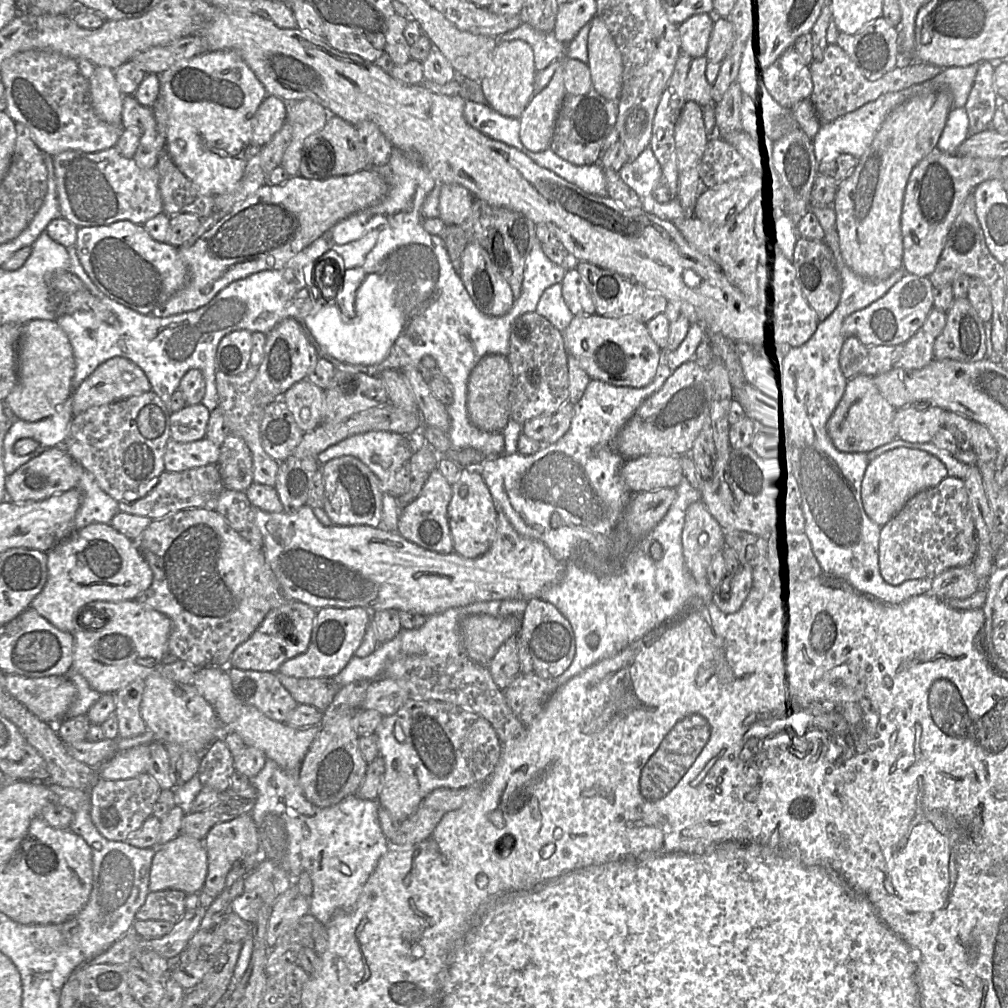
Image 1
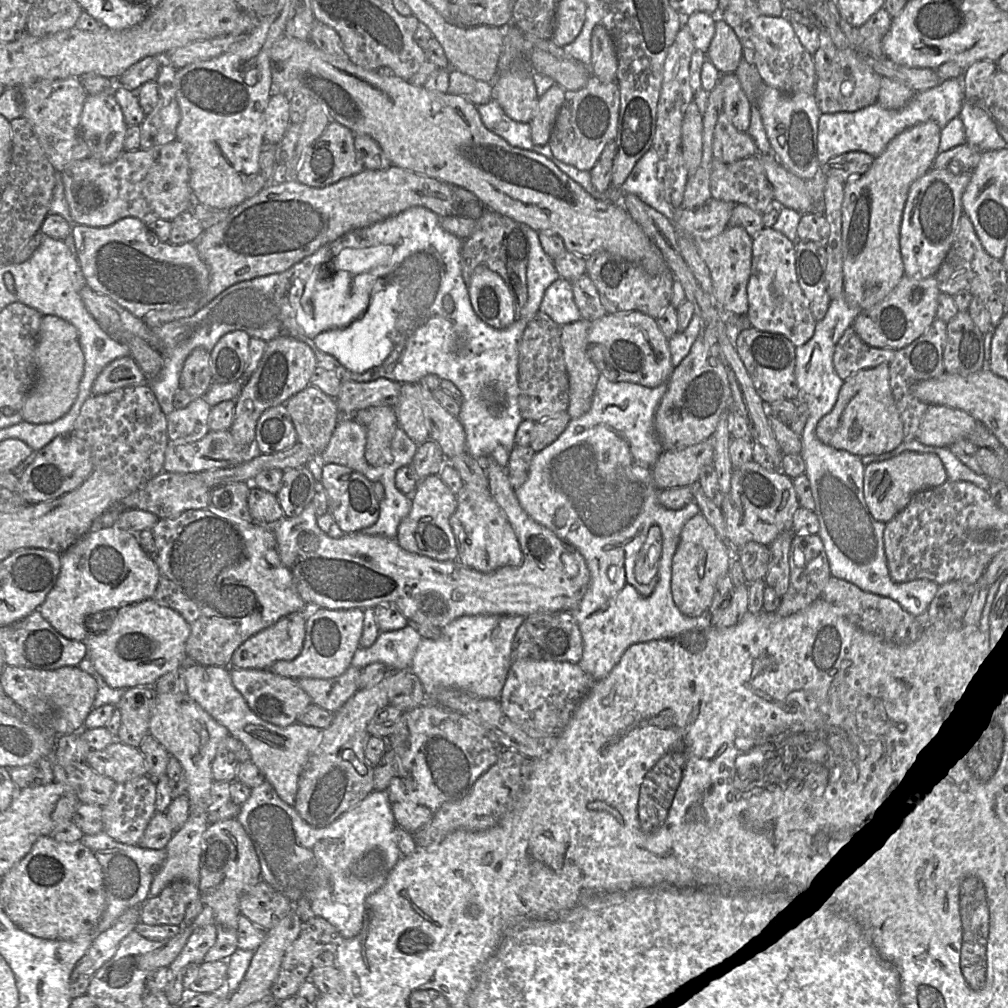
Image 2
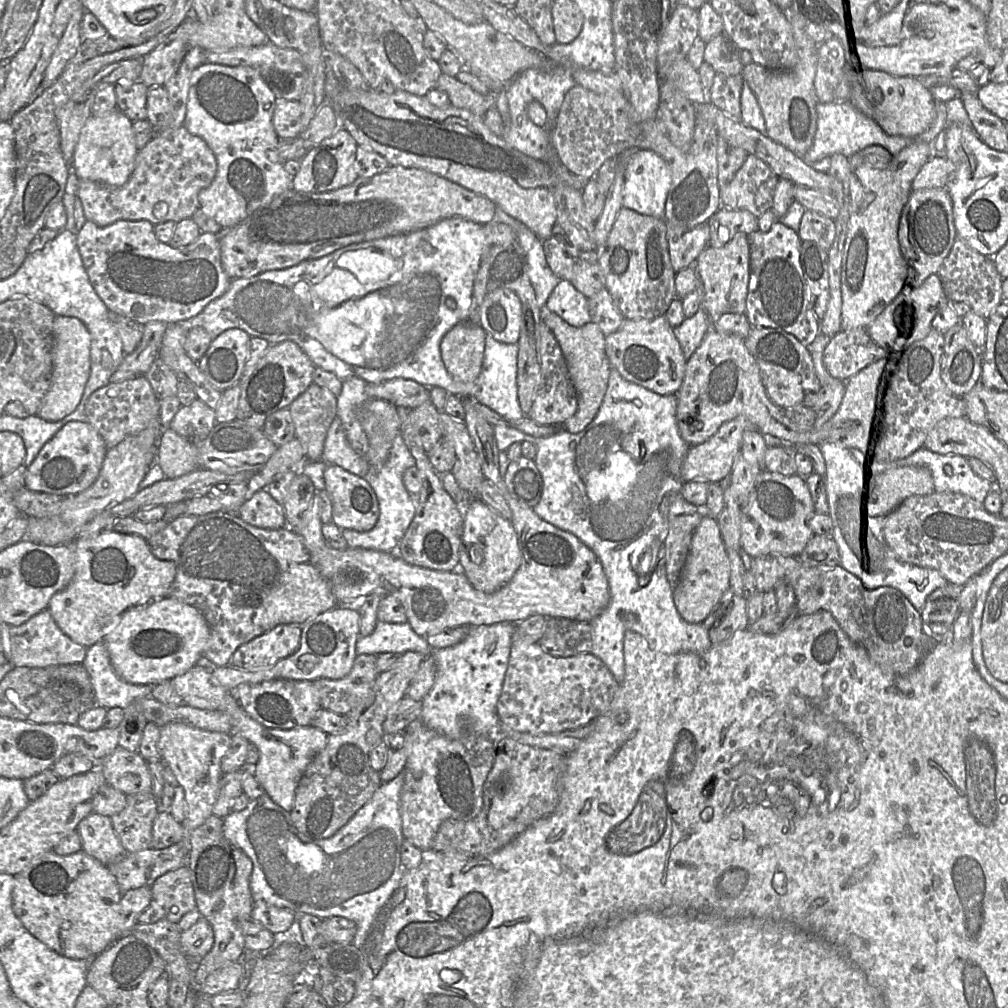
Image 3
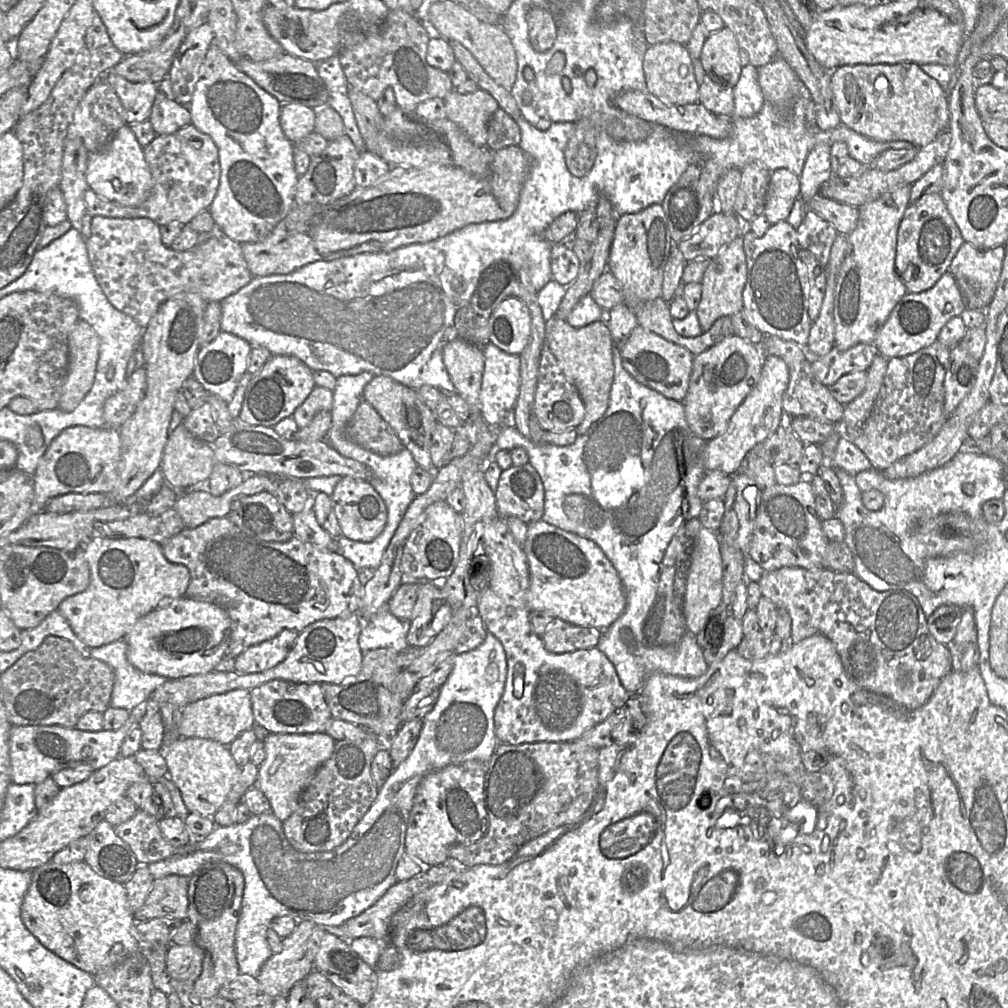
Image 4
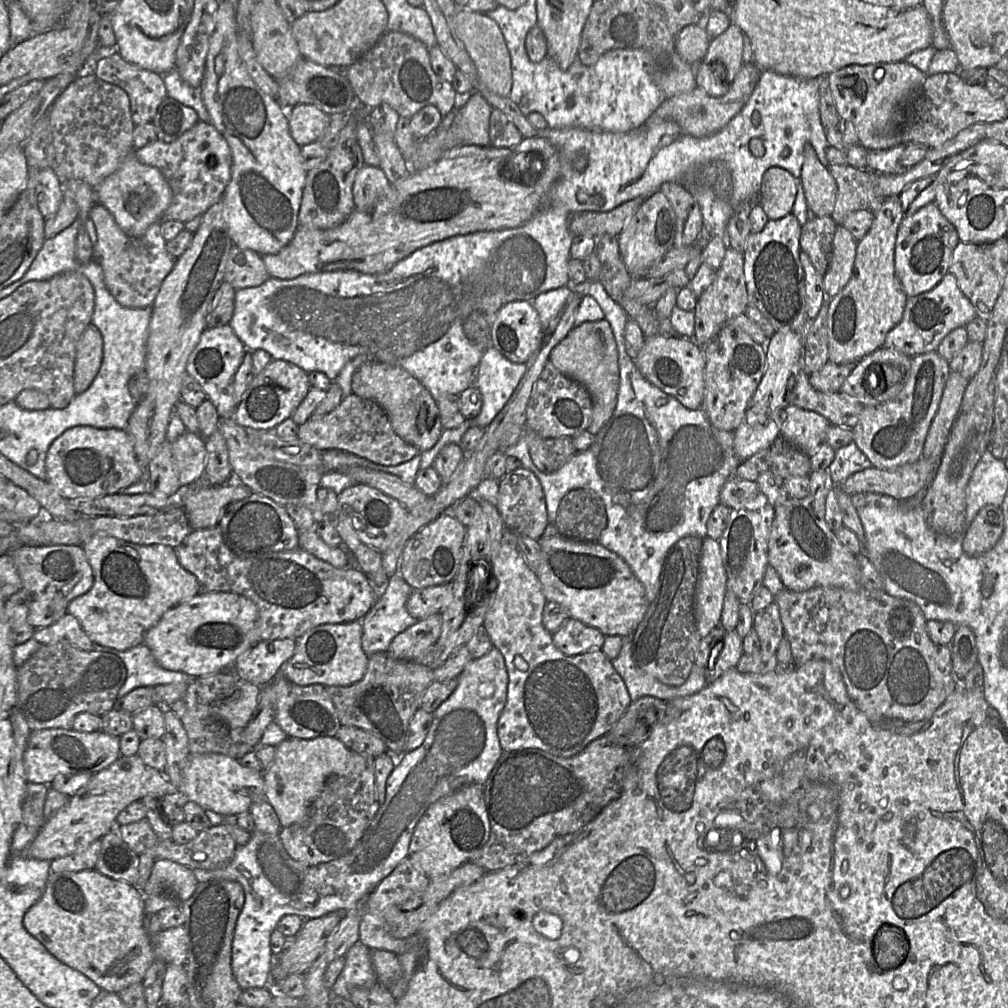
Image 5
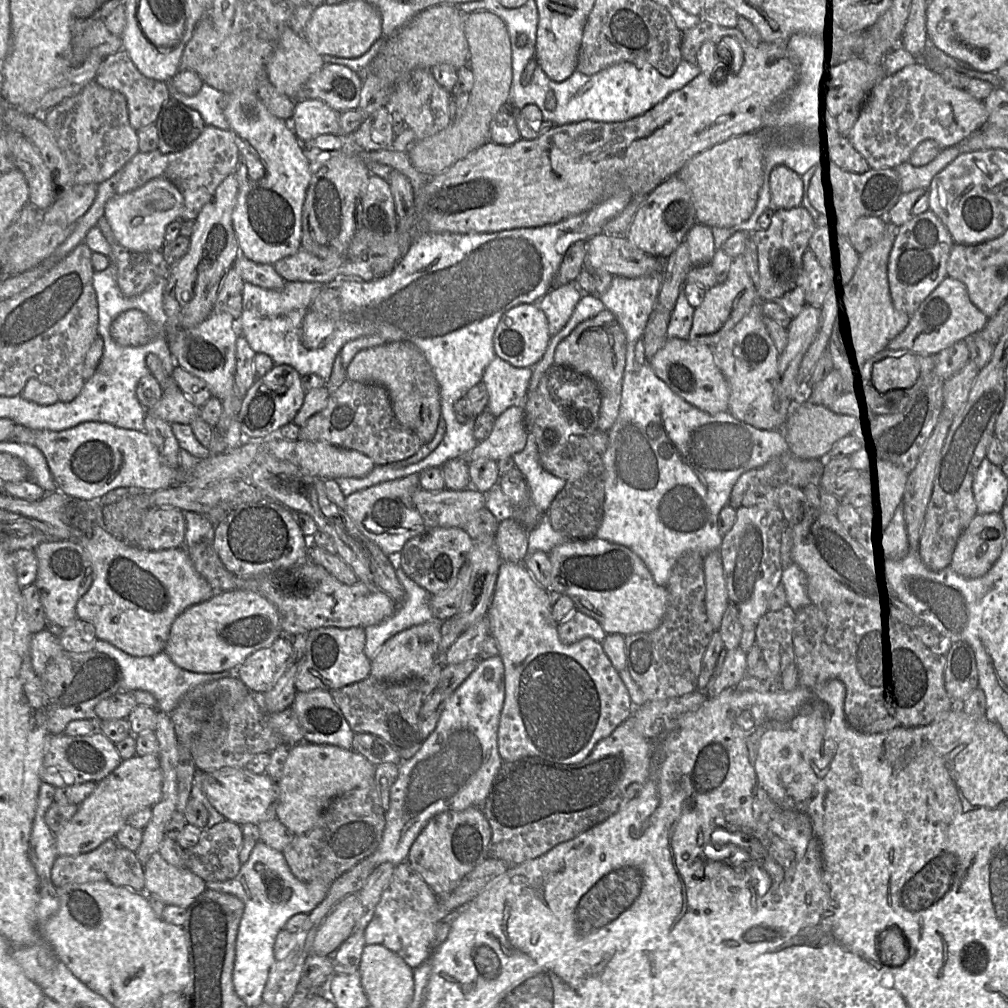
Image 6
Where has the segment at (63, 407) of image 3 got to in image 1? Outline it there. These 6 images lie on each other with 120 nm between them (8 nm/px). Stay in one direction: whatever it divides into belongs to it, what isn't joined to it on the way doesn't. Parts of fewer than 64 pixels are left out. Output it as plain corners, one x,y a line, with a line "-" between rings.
31,320
22,325
22,333
19,341
18,347
18,365
17,365
17,374
18,374
18,382
11,393
4,400
5,405
9,406
14,415
15,419
20,419
27,422
37,422
39,420
45,419
51,415
53,415
58,407
63,404
72,394
72,379
75,373
75,359
73,354
73,349
71,343
69,341
68,336
63,331
63,329
58,325
58,323
54,320

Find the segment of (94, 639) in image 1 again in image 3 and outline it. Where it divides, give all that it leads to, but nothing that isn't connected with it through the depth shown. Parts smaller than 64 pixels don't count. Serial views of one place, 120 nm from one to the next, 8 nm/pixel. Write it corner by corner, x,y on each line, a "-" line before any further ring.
164,597
124,612
113,630
101,642
105,644
111,664
120,678
132,684
156,685
184,674
194,667
203,657
209,634
208,624
196,608
174,598

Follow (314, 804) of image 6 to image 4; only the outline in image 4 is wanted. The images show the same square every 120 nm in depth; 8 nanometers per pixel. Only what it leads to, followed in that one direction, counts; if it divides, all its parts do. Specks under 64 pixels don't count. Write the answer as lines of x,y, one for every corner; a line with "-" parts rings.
325,732
269,733
263,740
265,759
258,766
257,786
268,799
272,813
284,822
296,809
301,793
318,768
330,758
335,740

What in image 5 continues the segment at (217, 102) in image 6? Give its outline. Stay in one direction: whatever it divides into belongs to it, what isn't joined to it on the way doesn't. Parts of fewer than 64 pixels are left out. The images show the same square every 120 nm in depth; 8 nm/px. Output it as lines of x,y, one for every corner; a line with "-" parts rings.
175,69
163,75
163,80
169,97
174,98
183,105
193,108
200,121
210,122
210,115
203,103
200,87
189,86
181,79

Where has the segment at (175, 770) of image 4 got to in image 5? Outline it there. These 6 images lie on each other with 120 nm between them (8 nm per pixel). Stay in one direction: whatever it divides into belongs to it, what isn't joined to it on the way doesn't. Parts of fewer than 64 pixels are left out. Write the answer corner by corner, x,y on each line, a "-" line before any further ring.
219,753
190,754
179,791
204,810
209,809
222,816
248,812
254,803
265,800
263,773
246,768
239,760

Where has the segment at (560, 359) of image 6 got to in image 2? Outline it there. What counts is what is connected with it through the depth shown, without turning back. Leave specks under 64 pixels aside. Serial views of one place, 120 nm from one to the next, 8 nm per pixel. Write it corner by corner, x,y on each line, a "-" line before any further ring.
579,320
561,326
561,346
569,380
569,405
567,413
571,419
579,418
591,407
597,381
601,375
600,371
587,355
587,339
591,322

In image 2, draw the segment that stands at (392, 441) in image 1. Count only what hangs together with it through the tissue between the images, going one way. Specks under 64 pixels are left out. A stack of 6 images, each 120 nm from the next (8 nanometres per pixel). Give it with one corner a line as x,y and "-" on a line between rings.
342,417
332,434
326,449
318,457
312,457
306,467
319,482
325,463
347,466
367,477
372,483
378,482
385,471
383,466
372,466
365,458
366,428
350,417

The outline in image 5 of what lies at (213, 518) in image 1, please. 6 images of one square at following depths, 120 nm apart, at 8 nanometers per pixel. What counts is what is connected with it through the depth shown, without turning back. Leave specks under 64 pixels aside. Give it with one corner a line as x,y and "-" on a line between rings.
218,526
192,530
174,549
180,565
197,578
200,593
230,592
254,602
258,609
258,617
253,629
248,633
248,641
252,646
267,640
295,640
308,630
323,624
361,620
378,599
378,590
357,567
349,565
336,568
300,547
260,557
240,558
226,546

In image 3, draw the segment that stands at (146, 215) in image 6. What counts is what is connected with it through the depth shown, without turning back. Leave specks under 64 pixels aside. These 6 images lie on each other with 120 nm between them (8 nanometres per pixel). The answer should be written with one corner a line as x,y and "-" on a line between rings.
117,108
106,115
91,115
87,119
81,129
70,167
79,180
122,186
134,171
138,151
133,122

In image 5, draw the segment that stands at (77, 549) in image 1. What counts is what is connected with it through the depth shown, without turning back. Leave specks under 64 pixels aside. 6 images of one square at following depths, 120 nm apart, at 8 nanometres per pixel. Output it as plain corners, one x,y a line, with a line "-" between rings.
95,535
82,549
92,569
94,583
87,593
69,603
67,614
79,621
94,644
117,651
143,644
145,634
169,609
200,593
197,578
180,565
173,547
142,546

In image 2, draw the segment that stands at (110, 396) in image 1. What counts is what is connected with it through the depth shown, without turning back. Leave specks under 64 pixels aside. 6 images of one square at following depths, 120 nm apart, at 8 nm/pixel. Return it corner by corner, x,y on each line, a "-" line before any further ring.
131,356
115,359
108,364
94,381
92,395
147,384
146,377

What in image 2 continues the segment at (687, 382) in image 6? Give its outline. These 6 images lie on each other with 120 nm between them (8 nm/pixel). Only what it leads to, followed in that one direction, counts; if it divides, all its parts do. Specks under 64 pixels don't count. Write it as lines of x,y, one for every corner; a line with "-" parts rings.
637,311
606,314
591,322
586,351
588,357
600,373
612,382
632,382
654,388
662,383
668,382
674,370
671,361
669,340
659,329
657,319

